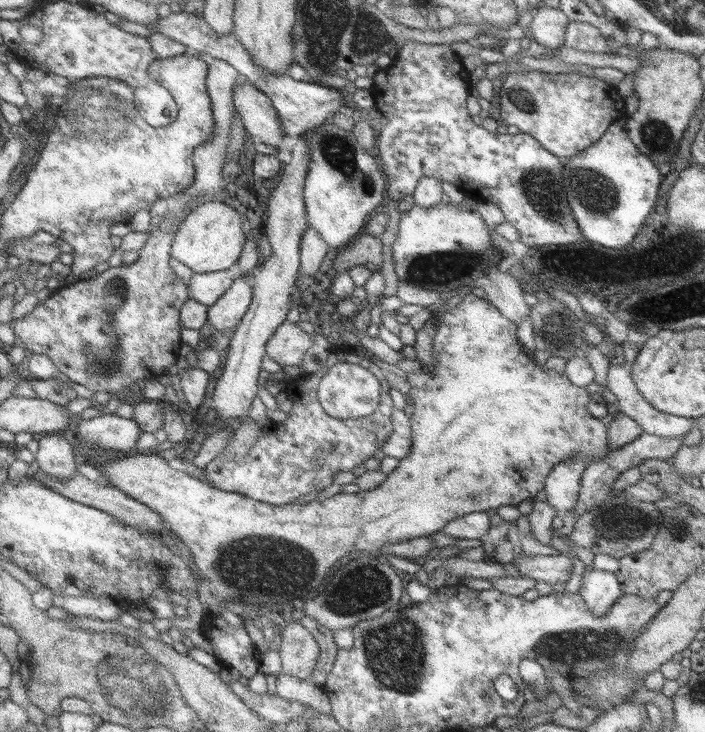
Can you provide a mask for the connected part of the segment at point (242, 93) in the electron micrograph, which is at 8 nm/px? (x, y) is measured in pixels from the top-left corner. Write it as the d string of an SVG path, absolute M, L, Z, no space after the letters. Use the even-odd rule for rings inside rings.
M252 84L234 88L234 106L249 135L274 149L280 148L285 132L266 94Z

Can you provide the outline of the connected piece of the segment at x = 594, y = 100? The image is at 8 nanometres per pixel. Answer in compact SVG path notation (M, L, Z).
M526 72L526 73L511 73L505 74L502 80L502 86L500 86L500 118L504 125L516 126L519 128L523 134L535 138L539 145L541 145L545 150L548 150L553 156L558 157L562 161L572 159L576 157L579 153L582 153L586 148L594 145L602 135L608 130L608 127L625 115L625 99L623 99L616 92L616 87L594 78L592 74L585 76L580 74L546 74L544 72Z

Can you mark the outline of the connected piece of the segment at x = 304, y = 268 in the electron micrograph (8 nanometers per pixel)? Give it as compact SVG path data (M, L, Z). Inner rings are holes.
M307 225L307 229L303 232L301 238L300 251L300 274L307 279L314 278L314 275L320 270L320 264L328 250L331 248L317 235L317 232Z

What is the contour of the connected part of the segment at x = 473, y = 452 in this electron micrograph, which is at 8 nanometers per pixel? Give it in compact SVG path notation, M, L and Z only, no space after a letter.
M466 290L464 292L464 300L460 302L455 308L443 311L436 310L433 316L439 322L437 324L436 334L433 338L433 357L435 369L428 372L423 368L407 373L408 382L410 382L411 389L409 390L410 400L414 404L414 413L411 416L411 449L410 454L403 458L394 472L387 475L386 480L380 486L373 490L359 491L358 493L337 493L326 500L316 499L308 503L295 503L285 506L273 506L273 504L266 502L258 502L257 499L249 498L249 496L238 494L230 491L218 490L217 487L211 486L201 478L192 476L184 470L176 470L172 468L169 461L169 455L163 453L140 452L137 455L134 453L132 457L118 459L112 462L106 462L103 465L102 472L105 475L107 484L122 490L138 499L138 502L145 503L153 510L156 510L164 521L169 524L169 529L173 531L176 537L179 537L185 544L187 549L192 551L192 559L199 576L200 587L199 595L203 607L206 609L208 615L220 615L223 612L224 604L226 602L236 602L243 606L252 604L260 604L260 606L268 607L270 604L286 604L285 600L298 600L298 598L308 598L308 594L312 594L316 588L326 583L328 579L328 571L336 562L343 559L358 559L362 554L368 556L381 557L380 549L384 545L394 545L394 543L410 541L412 539L421 537L430 537L442 531L446 524L450 521L460 519L465 515L471 513L484 512L490 509L498 509L502 506L518 505L528 498L535 500L538 492L542 491L543 482L550 474L550 471L564 459L570 457L578 457L590 462L596 459L601 459L604 455L610 452L607 445L607 426L610 424L614 415L618 414L618 410L613 404L604 402L607 406L607 415L600 419L596 419L590 415L586 409L586 404L592 400L602 401L599 393L595 395L588 394L585 388L580 388L572 384L564 374L554 373L544 366L544 363L534 361L530 354L527 354L528 349L524 349L523 345L516 337L517 325L510 322L500 314L492 304L487 301L477 298L471 292Z

